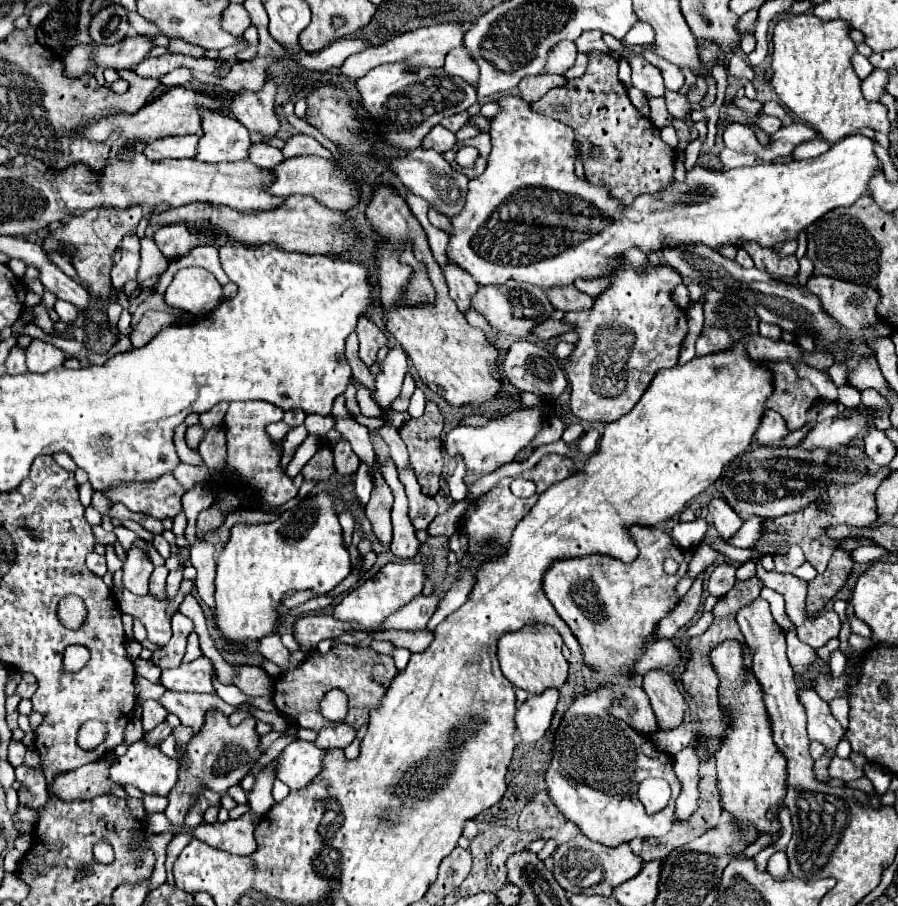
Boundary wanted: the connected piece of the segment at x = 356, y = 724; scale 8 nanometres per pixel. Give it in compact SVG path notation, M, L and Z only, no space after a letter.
M341 644L337 648L331 648L327 654L311 652L295 670L277 676L273 682L275 686L273 702L277 710L289 720L289 724L319 732L321 728L331 726L331 722L319 716L319 702L329 690L341 688L349 696L349 712L343 722L359 730L363 724L369 722L369 712L375 706L379 706L379 702L383 700L395 676L397 676L397 668L391 656L377 654L371 648L353 648L353 646Z

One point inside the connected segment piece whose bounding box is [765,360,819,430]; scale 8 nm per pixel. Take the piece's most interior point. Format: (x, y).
(792, 398)

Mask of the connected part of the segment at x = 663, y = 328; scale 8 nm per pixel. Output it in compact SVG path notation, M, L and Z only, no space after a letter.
M623 258L623 266L611 274L607 290L595 296L595 306L591 310L581 312L567 312L563 322L571 324L579 334L575 348L565 364L565 372L571 380L571 412L587 422L601 422L609 424L625 416L633 410L639 402L643 392L647 390L649 382L661 368L671 368L677 364L681 342L687 336L687 314L671 300L671 292L675 286L681 284L681 276L669 266L653 266L647 264L641 270L631 266Z

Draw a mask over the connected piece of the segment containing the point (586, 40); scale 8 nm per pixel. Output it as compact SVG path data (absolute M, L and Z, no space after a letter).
M599 30L583 32L583 34L581 34L581 36L575 40L577 50L579 50L579 52L591 52L591 50L599 50L599 52L611 52L611 50L609 50L609 48L603 44L601 36L603 36L603 32L599 32Z

